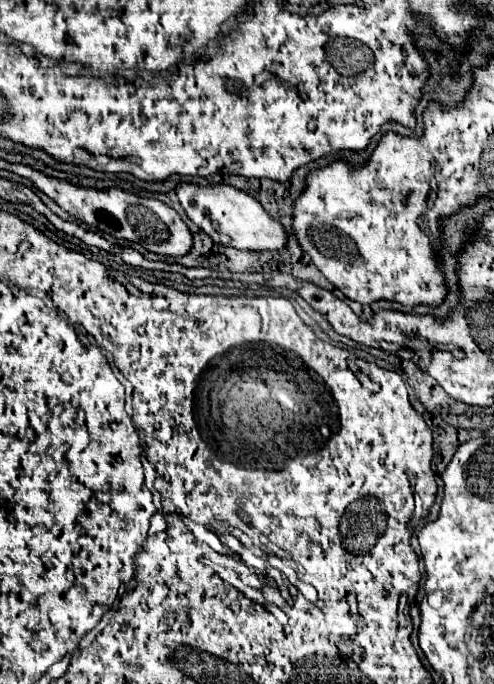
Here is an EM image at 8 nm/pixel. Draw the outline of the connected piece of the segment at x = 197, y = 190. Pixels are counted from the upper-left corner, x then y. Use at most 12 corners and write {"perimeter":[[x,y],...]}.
{"perimeter":[[228,184],[174,188],[188,218],[238,250],[286,246],[260,202]]}

